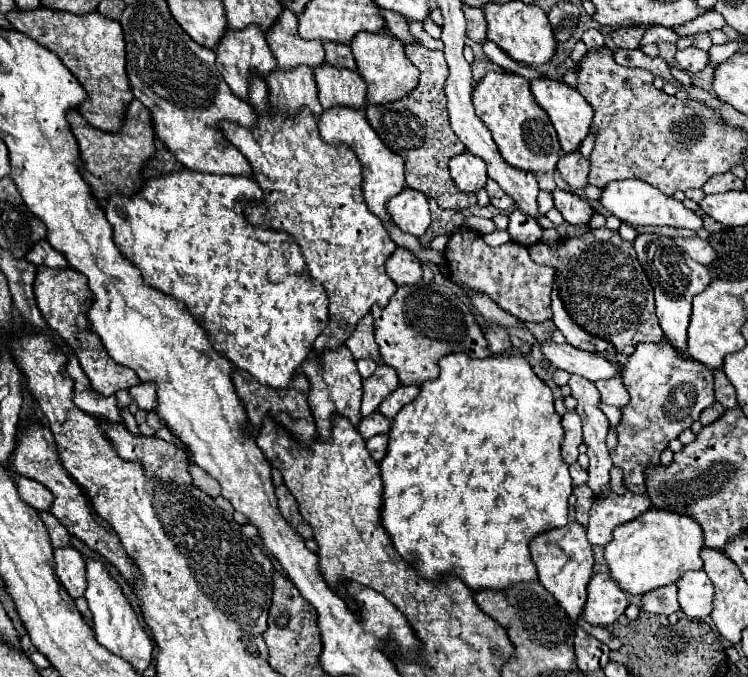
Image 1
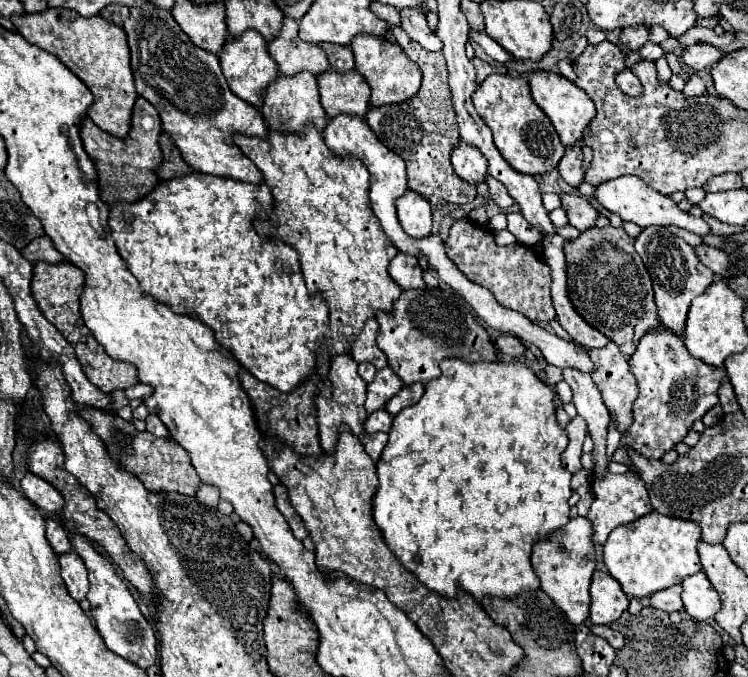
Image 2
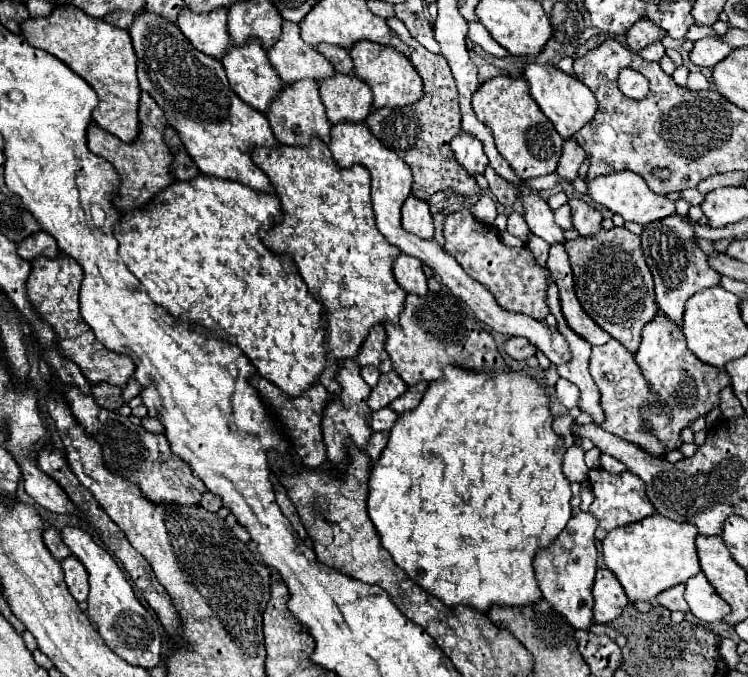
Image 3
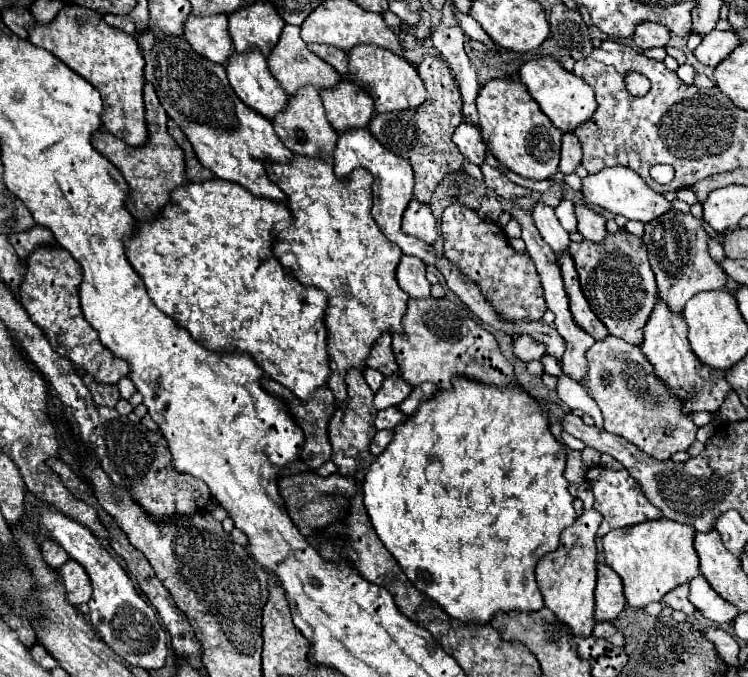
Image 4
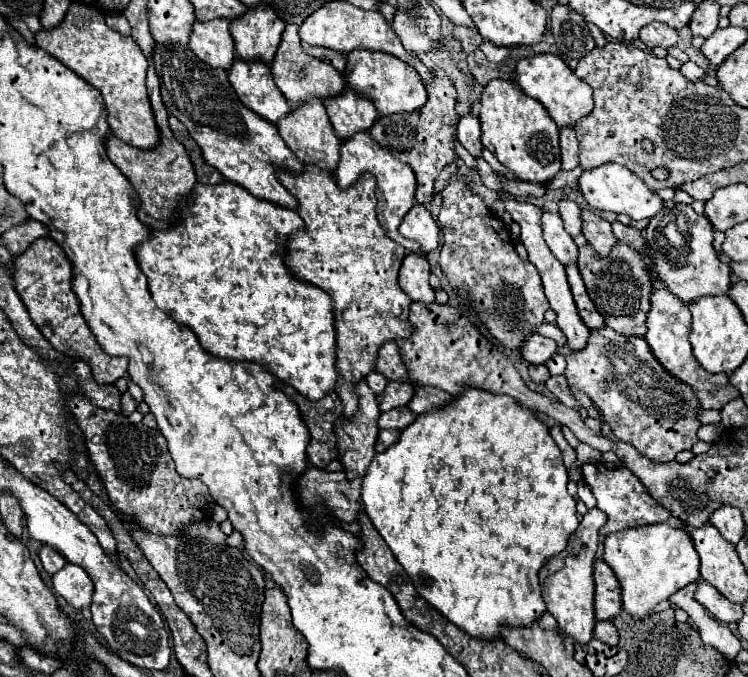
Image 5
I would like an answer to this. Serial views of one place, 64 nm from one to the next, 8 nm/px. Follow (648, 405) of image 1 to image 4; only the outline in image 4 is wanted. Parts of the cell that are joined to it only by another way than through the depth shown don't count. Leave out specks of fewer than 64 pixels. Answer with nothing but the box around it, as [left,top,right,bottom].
[642,298,732,412]

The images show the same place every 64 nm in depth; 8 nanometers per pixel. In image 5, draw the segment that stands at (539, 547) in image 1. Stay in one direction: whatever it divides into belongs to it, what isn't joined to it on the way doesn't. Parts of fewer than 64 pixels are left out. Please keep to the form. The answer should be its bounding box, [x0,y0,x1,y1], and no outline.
[540,508,606,644]

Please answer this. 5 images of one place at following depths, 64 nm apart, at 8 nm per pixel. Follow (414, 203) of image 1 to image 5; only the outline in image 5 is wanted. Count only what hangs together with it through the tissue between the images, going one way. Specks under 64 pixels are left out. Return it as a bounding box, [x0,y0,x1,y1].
[400,204,440,256]

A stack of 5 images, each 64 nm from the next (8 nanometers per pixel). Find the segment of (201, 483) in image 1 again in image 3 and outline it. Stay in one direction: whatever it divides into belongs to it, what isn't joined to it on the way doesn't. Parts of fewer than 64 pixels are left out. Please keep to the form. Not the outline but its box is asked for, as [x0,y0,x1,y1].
[200,492,222,512]

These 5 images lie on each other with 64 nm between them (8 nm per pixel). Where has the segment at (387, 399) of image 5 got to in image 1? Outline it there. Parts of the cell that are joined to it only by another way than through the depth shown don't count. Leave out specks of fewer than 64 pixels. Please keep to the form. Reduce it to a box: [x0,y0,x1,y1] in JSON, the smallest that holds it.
[360,364,400,418]

